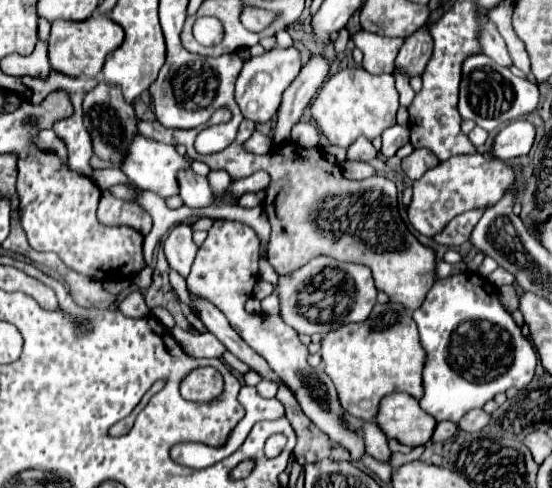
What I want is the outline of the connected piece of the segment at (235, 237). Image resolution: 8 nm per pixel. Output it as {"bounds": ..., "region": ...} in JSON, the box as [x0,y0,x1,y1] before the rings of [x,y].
{"bounds":[186,220,366,462],"region":[[[216,220],[214,226],[208,230],[208,238],[198,250],[198,256],[194,260],[192,272],[186,278],[188,292],[196,298],[204,298],[212,302],[236,328],[240,338],[256,350],[270,368],[282,378],[282,382],[292,388],[298,404],[302,406],[302,412],[322,430],[328,432],[328,436],[350,450],[352,462],[360,462],[366,448],[362,436],[348,430],[342,424],[342,406],[338,402],[336,388],[332,380],[324,374],[322,366],[310,368],[308,366],[308,348],[300,342],[298,332],[294,328],[288,328],[280,316],[268,316],[268,314],[248,314],[245,310],[246,301],[253,296],[254,284],[258,282],[258,248],[260,240],[252,228],[240,222],[232,220]]]}

